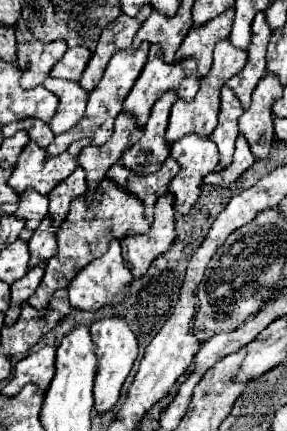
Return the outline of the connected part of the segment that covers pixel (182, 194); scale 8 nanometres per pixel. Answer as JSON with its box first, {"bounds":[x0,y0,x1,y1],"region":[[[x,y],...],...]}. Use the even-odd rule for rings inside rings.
{"bounds":[168,133,218,215],"region":[[[188,133],[172,145],[170,153],[178,165],[178,175],[170,181],[168,191],[174,195],[174,209],[186,215],[200,195],[200,185],[206,173],[218,165],[218,149],[210,137]]]}

